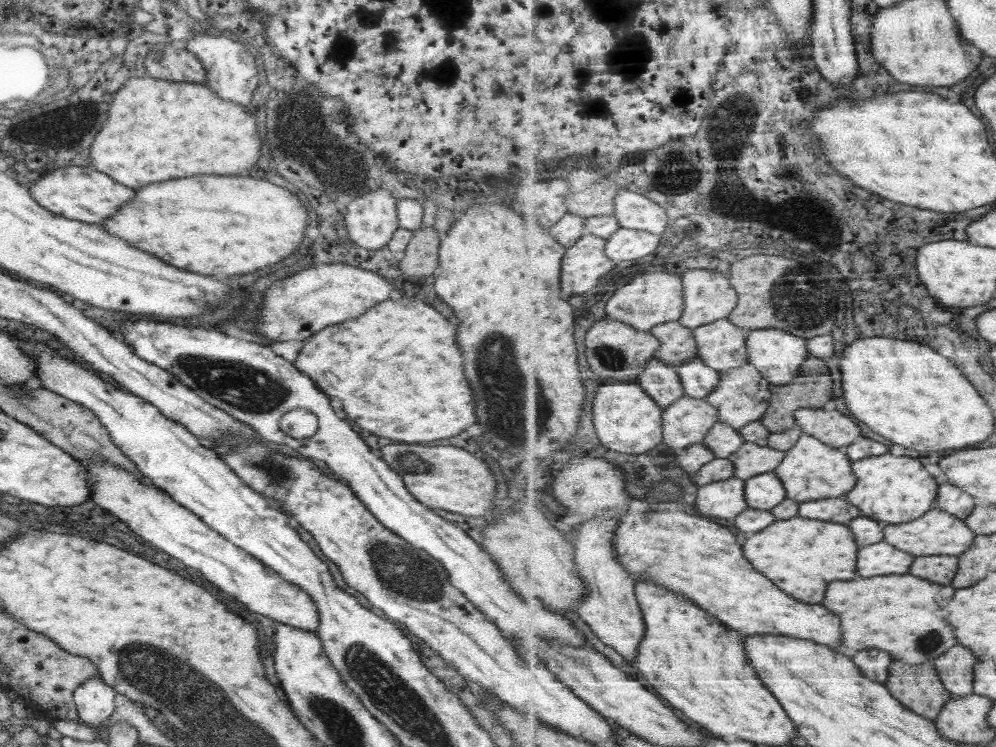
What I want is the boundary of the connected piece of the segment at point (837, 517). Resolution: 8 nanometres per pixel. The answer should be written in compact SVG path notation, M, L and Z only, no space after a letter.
M846 496L801 503L800 516L804 518L818 518L818 520L832 520L840 524L848 524L862 516L862 510L848 502Z

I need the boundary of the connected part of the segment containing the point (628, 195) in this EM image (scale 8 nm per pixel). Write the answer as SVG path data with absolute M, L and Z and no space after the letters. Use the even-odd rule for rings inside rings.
M623 189L616 197L616 214L624 228L660 233L668 226L668 212L646 195Z

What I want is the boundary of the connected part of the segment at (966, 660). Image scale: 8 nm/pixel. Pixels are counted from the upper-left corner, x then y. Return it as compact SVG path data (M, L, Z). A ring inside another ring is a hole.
M960 644L936 661L940 679L954 698L970 696L975 692L976 662L979 663L980 658Z

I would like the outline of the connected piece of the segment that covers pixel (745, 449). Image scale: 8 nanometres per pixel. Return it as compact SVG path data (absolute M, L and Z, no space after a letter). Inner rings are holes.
M747 442L731 459L737 468L736 477L748 482L756 476L775 471L786 455L783 450Z

